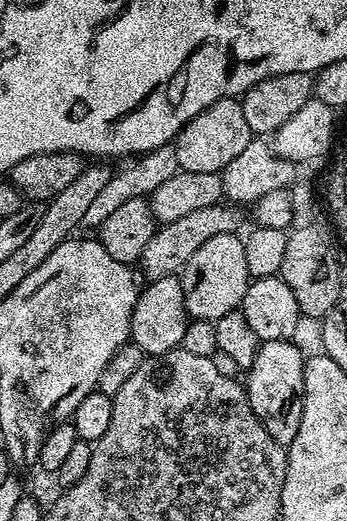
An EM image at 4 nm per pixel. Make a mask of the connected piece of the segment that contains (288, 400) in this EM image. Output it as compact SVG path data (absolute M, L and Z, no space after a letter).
M288 339L261 343L255 353L255 361L247 368L246 375L249 376L243 379L255 417L259 417L263 429L267 429L267 433L282 445L295 441L295 433L299 433L299 421L303 417L303 373L306 356L301 355L295 344L296 342Z

